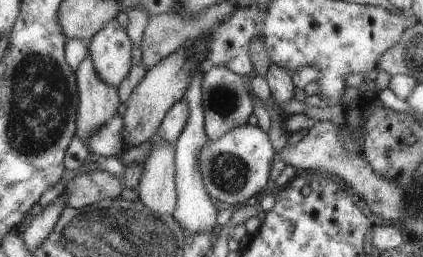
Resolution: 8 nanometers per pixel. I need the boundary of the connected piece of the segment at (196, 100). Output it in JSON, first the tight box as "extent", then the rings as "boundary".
{"extent":[172,67,219,235],"boundary":[[[201,67],[190,80],[188,93],[185,97],[189,102],[189,121],[185,125],[181,136],[175,141],[175,188],[177,191],[177,202],[172,215],[177,217],[182,229],[186,230],[186,235],[196,232],[212,231],[217,224],[217,213],[219,204],[208,195],[205,190],[202,174],[199,170],[199,151],[207,142],[207,135],[204,129],[205,115],[202,109],[202,80],[203,73]]]}

